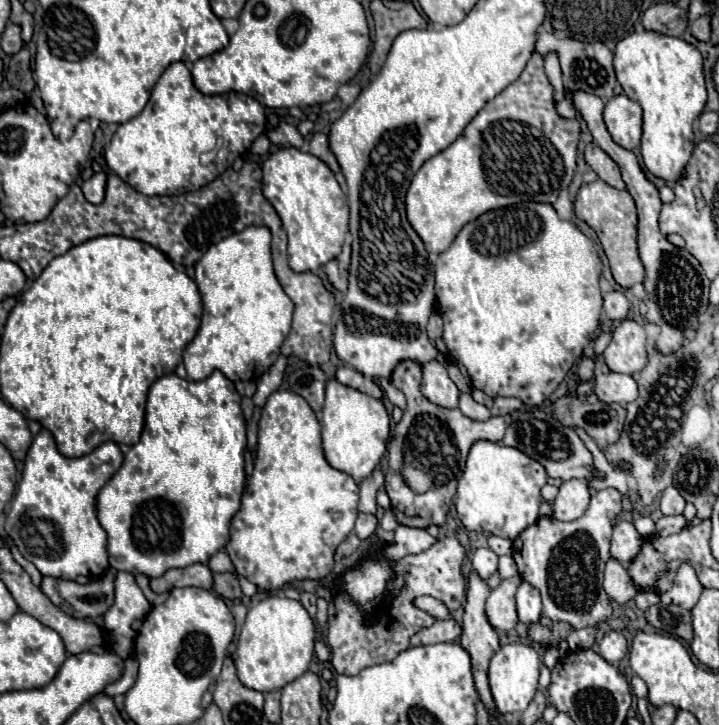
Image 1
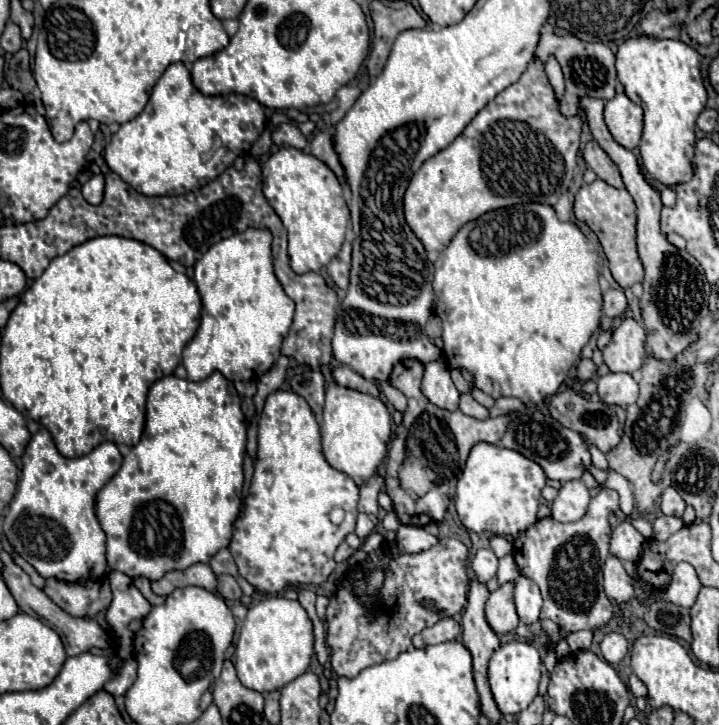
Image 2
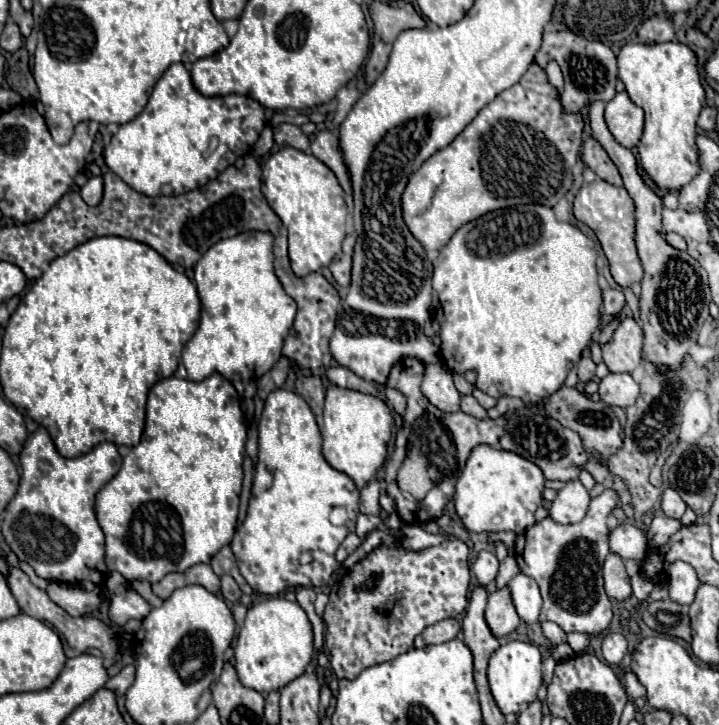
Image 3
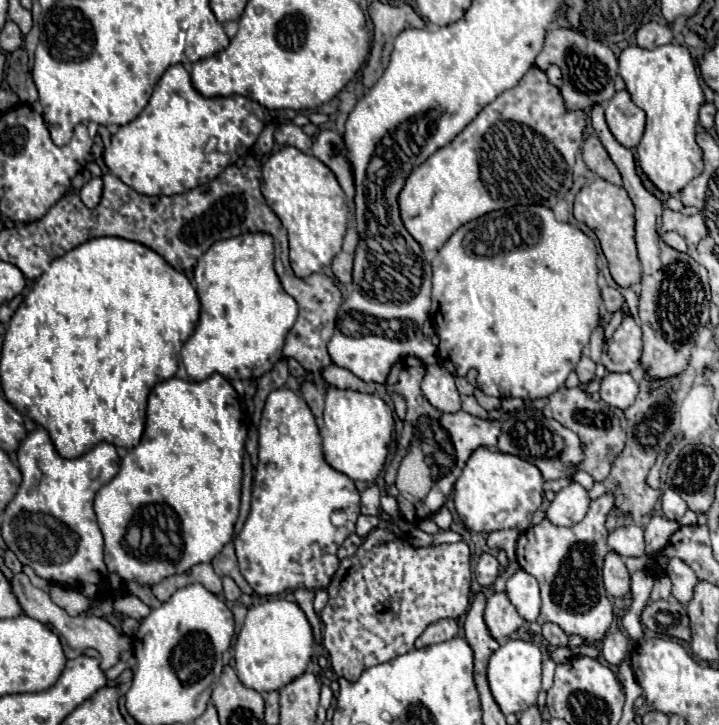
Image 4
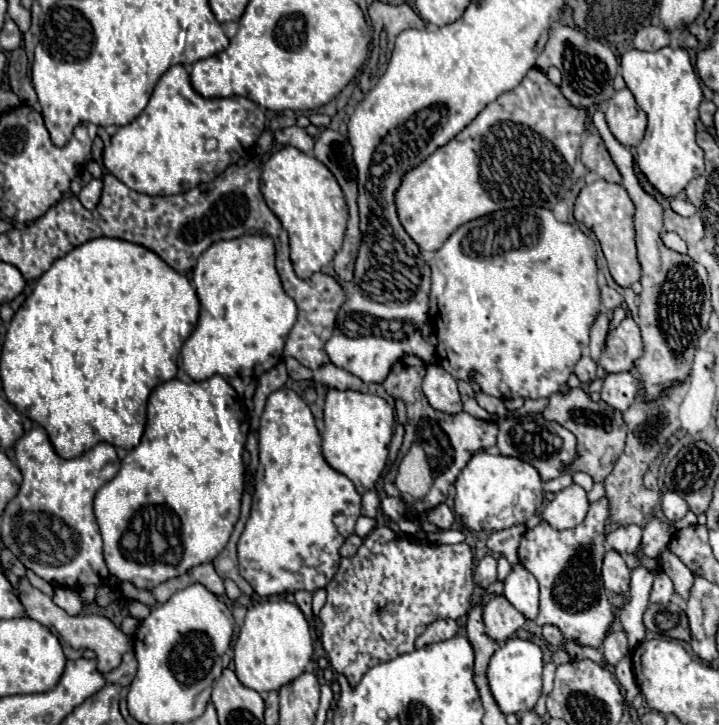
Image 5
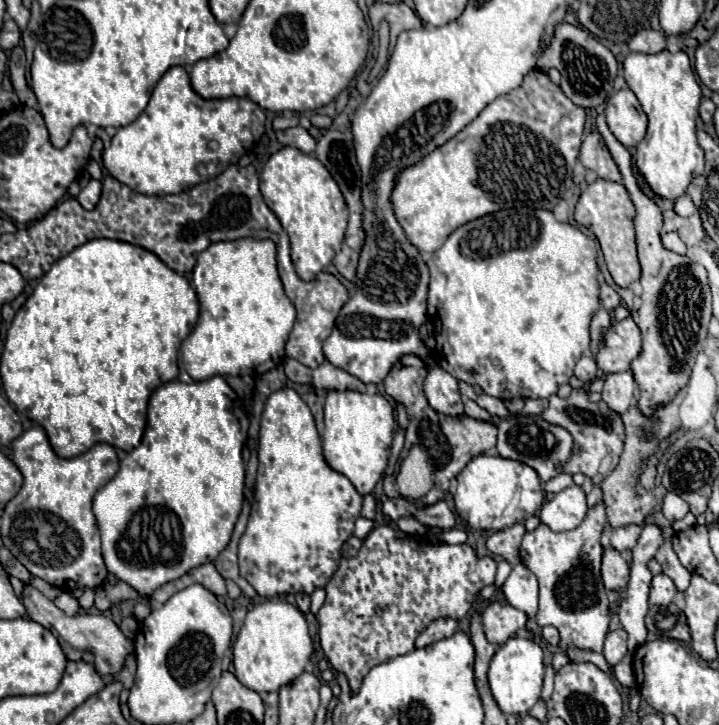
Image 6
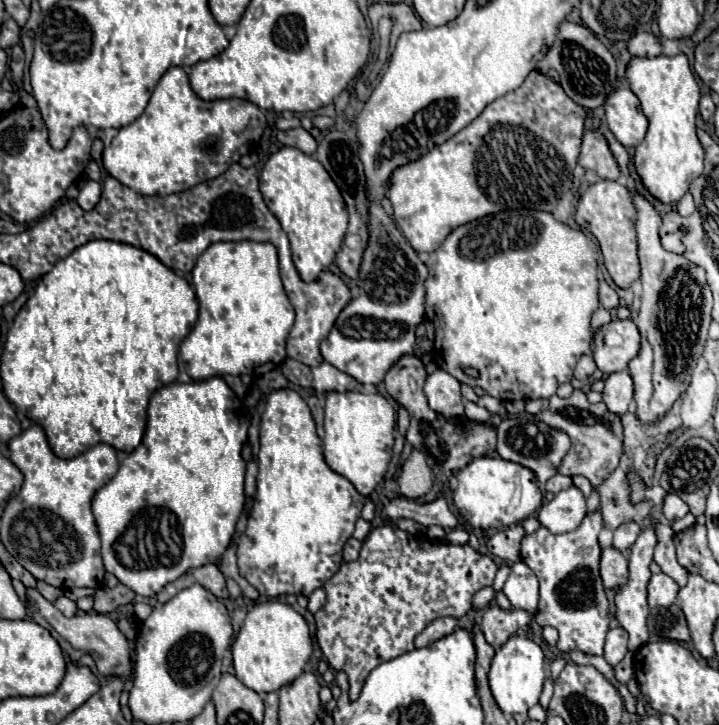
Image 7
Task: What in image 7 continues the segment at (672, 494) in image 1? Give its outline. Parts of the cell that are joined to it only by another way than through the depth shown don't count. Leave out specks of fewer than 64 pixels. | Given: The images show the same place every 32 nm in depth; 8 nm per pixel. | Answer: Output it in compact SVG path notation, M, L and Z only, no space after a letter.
M666 494L664 498L664 516L674 522L678 518L684 518L688 514L688 504L680 500L676 494Z

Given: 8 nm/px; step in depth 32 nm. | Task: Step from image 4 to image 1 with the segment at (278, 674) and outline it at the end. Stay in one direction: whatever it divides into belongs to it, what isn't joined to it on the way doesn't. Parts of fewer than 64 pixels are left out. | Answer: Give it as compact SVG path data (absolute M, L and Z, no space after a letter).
M268 596L248 608L246 622L238 640L238 678L246 688L258 692L282 690L288 682L296 680L308 670L314 654L316 628L306 608L286 596Z

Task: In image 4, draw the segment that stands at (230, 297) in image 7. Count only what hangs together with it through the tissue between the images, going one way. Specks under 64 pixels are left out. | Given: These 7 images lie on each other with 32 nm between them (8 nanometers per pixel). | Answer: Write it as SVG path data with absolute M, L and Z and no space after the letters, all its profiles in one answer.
M248 232L212 244L194 268L194 282L202 304L200 322L182 348L190 380L204 380L214 372L228 380L266 374L282 358L284 338L298 314L296 302L284 292L274 272L272 236Z

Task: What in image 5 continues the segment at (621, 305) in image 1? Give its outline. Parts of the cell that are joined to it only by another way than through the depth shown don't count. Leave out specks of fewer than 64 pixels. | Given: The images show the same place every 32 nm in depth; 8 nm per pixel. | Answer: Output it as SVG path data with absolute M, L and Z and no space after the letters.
M604 286L604 288L602 288L602 304L604 304L604 308L606 308L608 312L612 312L612 310L616 310L616 308L622 304L622 296L620 296L614 288Z

